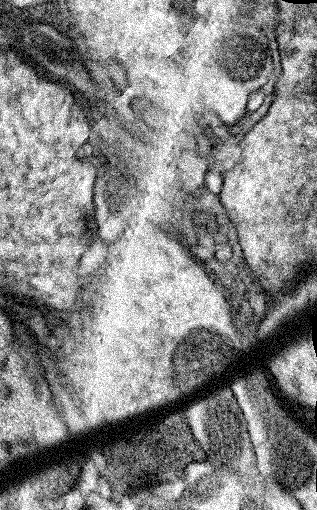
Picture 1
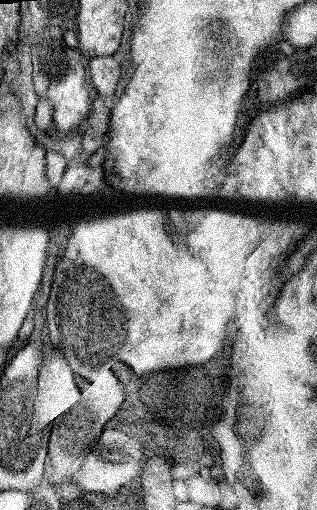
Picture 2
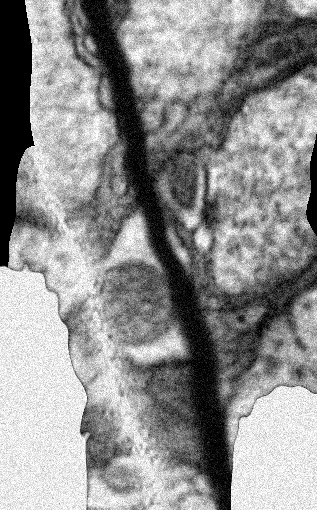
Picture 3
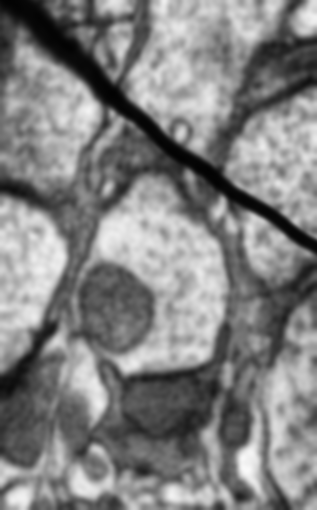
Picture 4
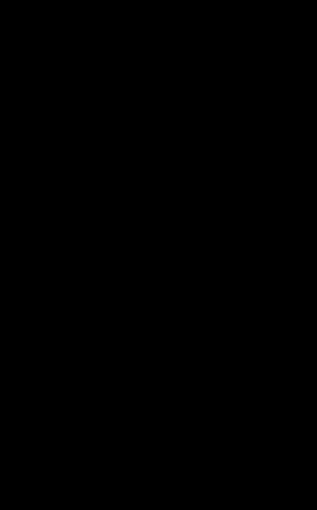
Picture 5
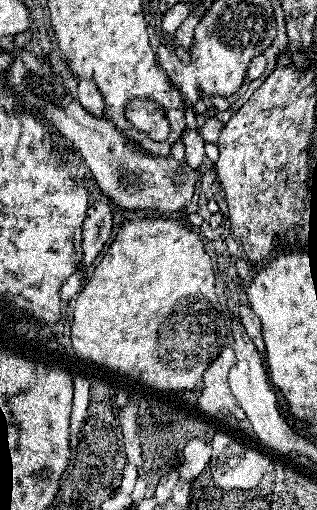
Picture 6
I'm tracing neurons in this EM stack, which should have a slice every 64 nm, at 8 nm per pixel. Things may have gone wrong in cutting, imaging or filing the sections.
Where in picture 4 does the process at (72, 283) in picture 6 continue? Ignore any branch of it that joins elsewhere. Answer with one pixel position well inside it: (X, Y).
(231, 222)

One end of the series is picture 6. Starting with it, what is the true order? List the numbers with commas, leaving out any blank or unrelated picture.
6, 1, 3, 4, 2

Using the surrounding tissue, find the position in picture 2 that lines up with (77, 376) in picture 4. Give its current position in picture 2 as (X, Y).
(53, 396)

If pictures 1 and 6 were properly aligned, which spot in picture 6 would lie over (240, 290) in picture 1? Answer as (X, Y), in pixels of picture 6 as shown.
(227, 252)

